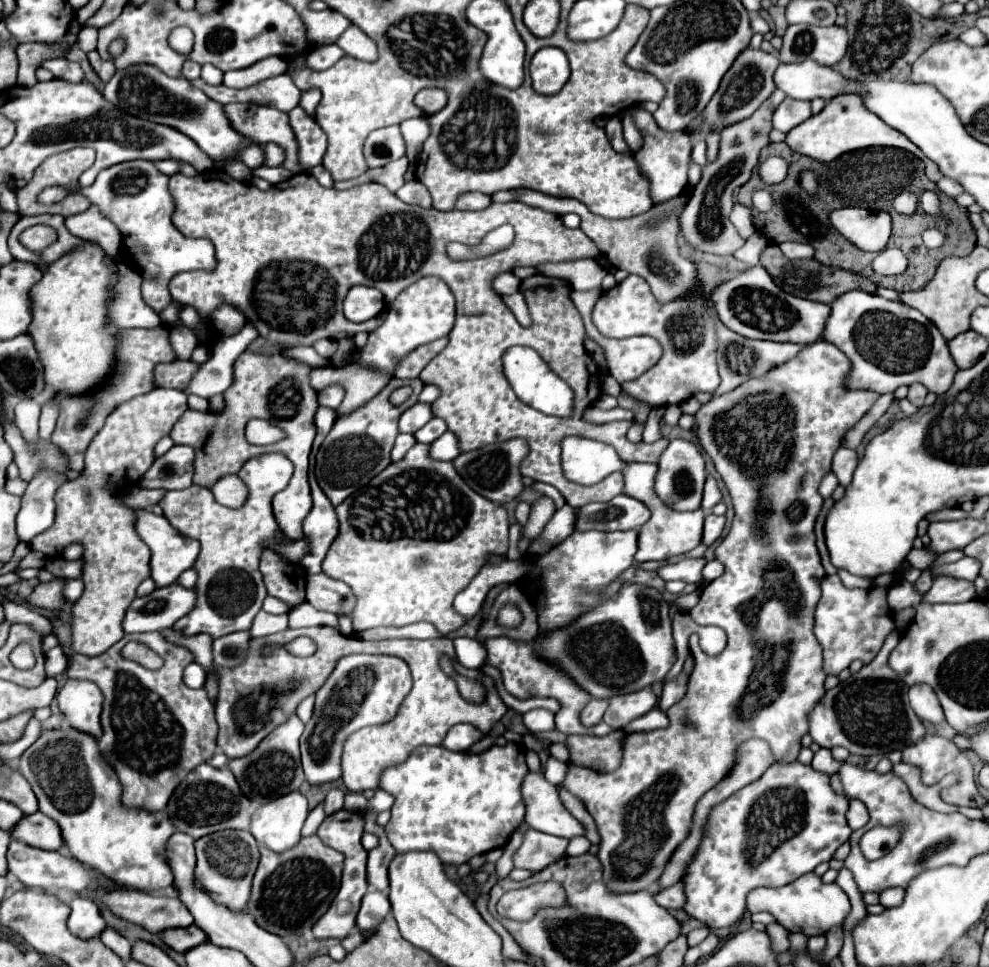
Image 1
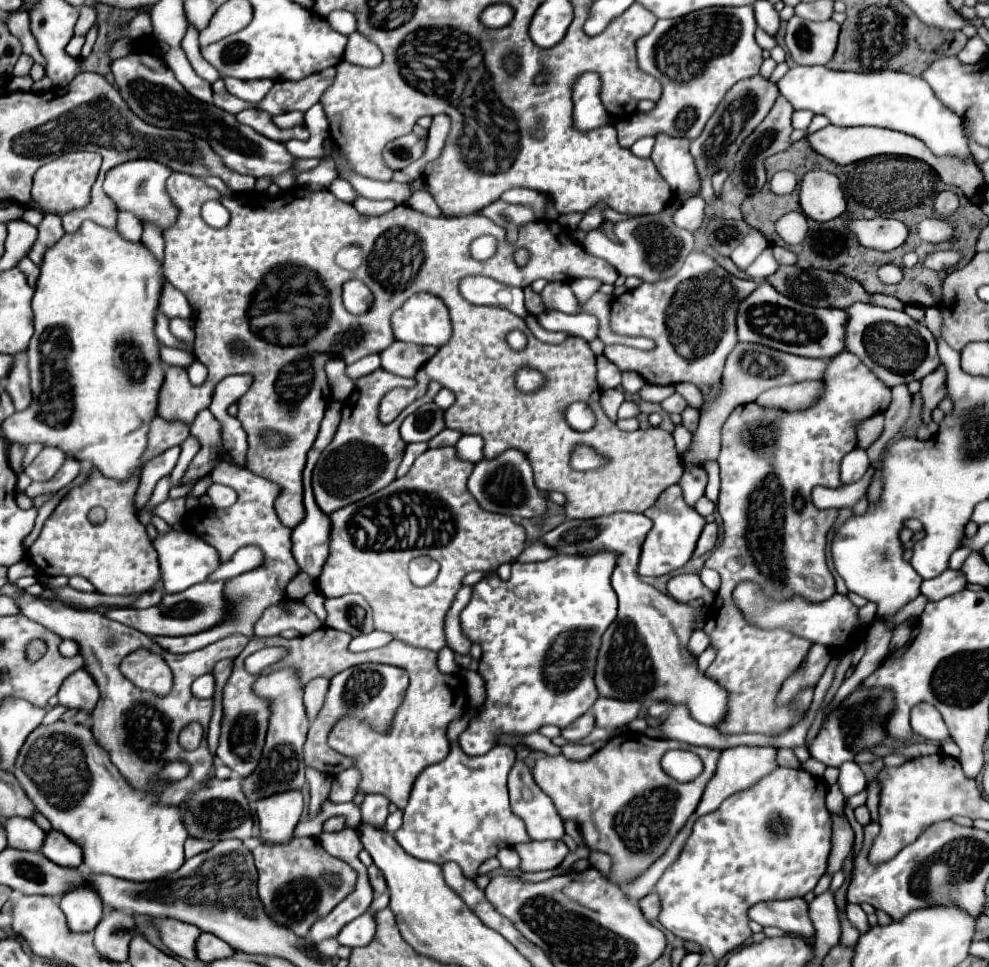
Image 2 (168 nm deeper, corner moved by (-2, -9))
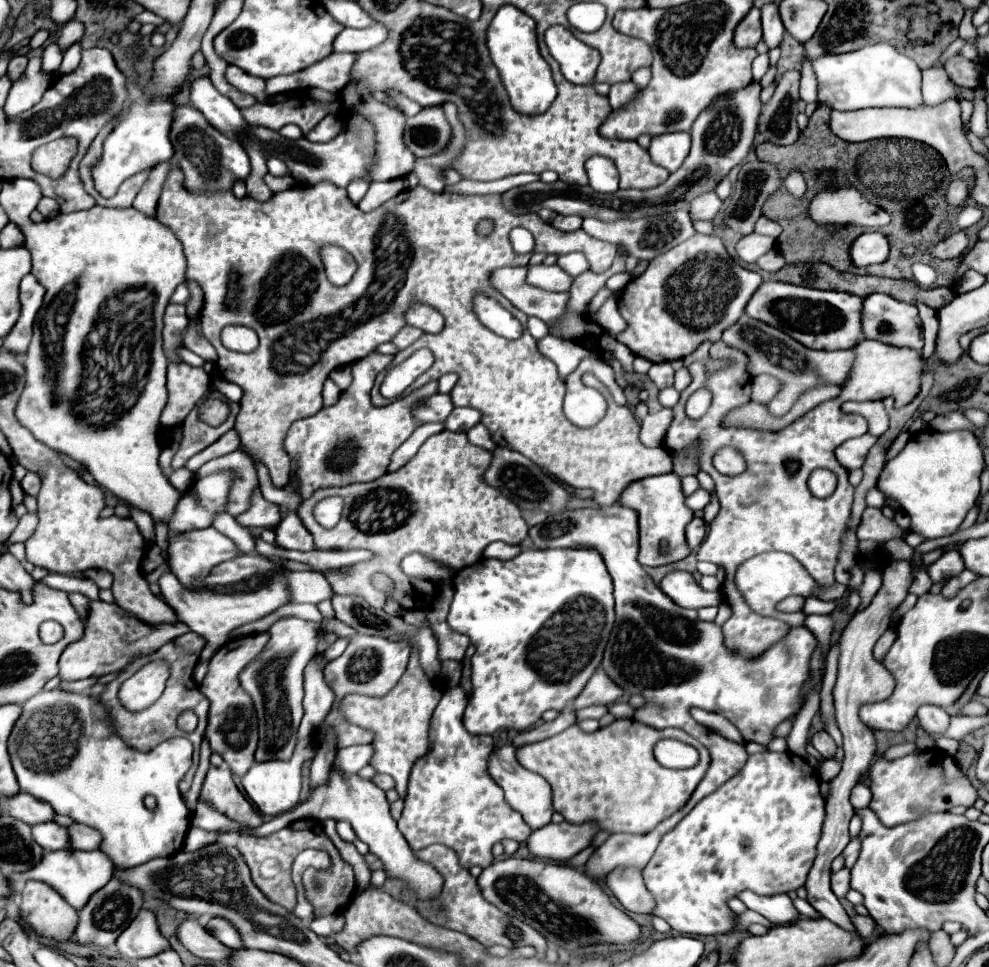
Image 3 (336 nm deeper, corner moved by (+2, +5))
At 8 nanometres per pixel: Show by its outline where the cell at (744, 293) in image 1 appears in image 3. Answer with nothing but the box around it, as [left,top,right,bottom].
[746,282,864,350]

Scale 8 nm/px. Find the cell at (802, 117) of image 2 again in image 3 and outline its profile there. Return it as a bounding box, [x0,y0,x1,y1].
[800,58,818,102]

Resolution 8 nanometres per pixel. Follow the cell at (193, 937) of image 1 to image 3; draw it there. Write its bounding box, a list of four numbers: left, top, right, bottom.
[206,918,244,950]

